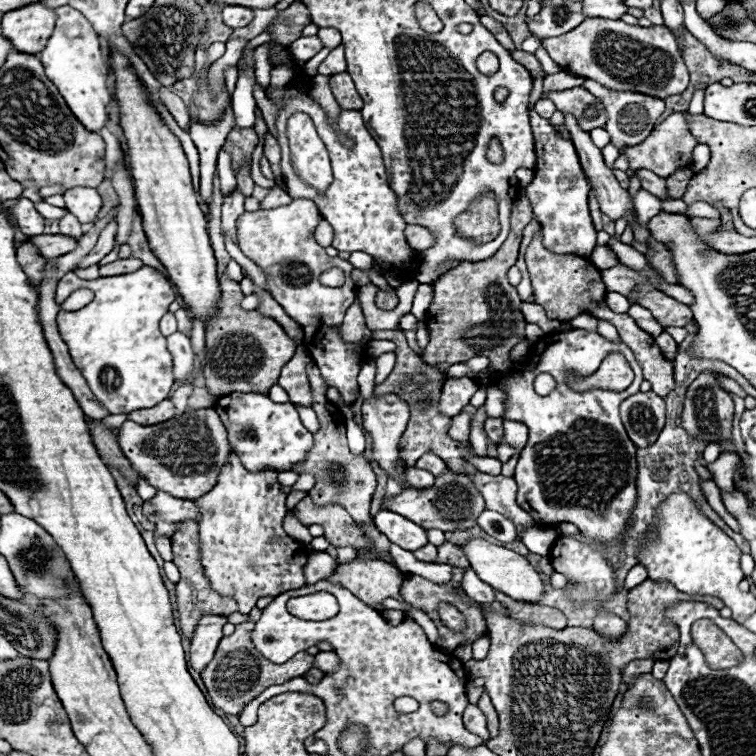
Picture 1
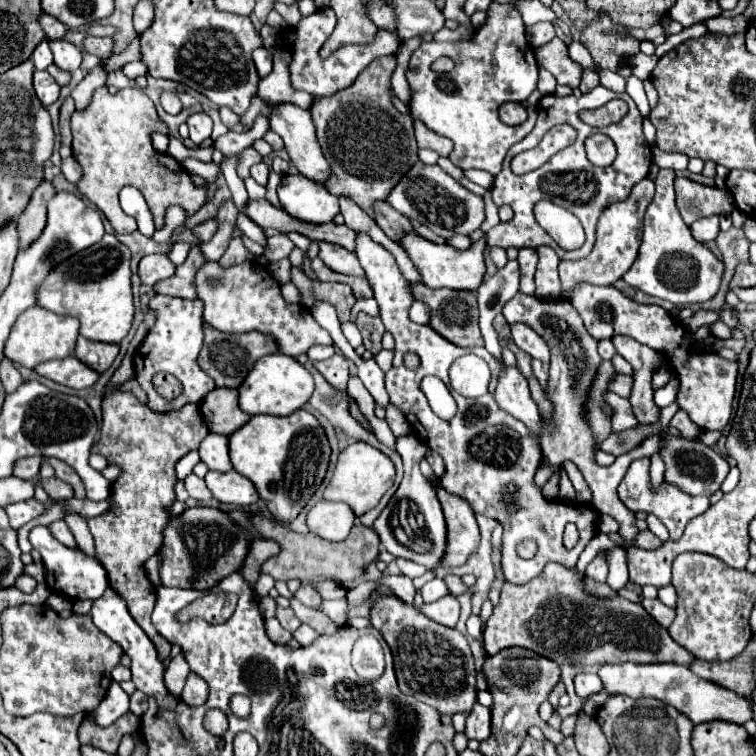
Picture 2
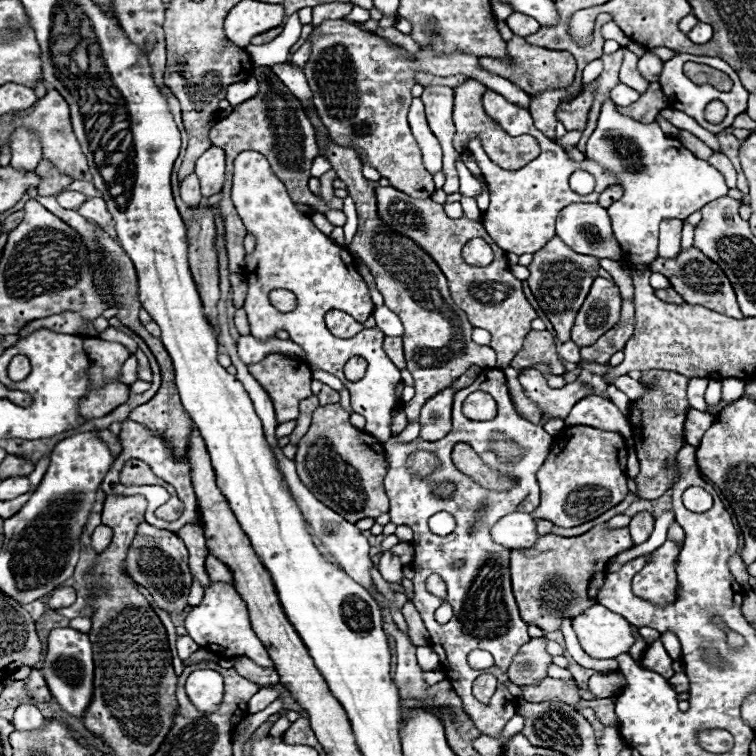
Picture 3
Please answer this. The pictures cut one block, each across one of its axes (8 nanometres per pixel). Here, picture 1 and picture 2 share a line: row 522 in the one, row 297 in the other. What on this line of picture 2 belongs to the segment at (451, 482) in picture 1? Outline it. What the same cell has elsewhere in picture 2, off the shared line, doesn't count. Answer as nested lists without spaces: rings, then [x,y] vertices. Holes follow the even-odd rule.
[[[412,284],[416,300],[422,300],[432,308],[432,320],[430,326],[440,332],[446,340],[450,340],[456,346],[472,348],[472,346],[484,346],[480,328],[478,328],[478,308],[476,308],[476,292],[462,292],[462,290],[432,290],[424,284]]]

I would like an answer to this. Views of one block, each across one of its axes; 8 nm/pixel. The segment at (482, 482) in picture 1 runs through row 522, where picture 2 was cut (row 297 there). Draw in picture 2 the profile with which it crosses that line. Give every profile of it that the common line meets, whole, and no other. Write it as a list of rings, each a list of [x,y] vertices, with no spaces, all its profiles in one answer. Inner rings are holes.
[[[518,292],[518,296],[514,296],[502,310],[504,318],[510,324],[522,322],[526,326],[530,326],[534,332],[538,332],[546,344],[550,346],[552,352],[552,360],[550,360],[550,390],[546,392],[546,396],[552,400],[554,404],[554,430],[548,430],[546,424],[542,422],[542,452],[548,456],[548,460],[552,464],[562,464],[564,460],[572,460],[584,480],[588,482],[594,498],[592,498],[592,506],[600,512],[600,514],[608,514],[612,518],[616,518],[620,522],[620,534],[622,538],[626,538],[628,542],[634,540],[638,528],[634,526],[634,512],[630,512],[628,508],[624,508],[624,504],[620,504],[620,498],[616,496],[616,488],[620,484],[620,480],[624,478],[630,462],[644,456],[652,456],[654,452],[660,452],[666,446],[668,438],[680,438],[680,432],[672,426],[666,428],[666,434],[660,436],[650,436],[646,438],[640,446],[634,450],[618,456],[615,462],[608,466],[602,467],[596,464],[594,460],[594,438],[592,438],[592,430],[584,420],[584,402],[586,402],[586,394],[588,388],[596,376],[596,370],[602,362],[602,358],[598,356],[596,350],[596,340],[588,334],[588,330],[582,324],[580,314],[572,308],[570,302],[566,300],[540,300],[536,296],[526,296],[522,292]]]

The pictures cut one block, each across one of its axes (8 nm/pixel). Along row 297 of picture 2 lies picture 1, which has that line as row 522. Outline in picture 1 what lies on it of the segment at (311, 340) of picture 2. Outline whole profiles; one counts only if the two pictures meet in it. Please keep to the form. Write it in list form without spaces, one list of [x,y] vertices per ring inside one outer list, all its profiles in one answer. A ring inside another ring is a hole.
[[[230,452],[218,484],[194,504],[200,510],[200,550],[206,576],[218,594],[236,600],[239,612],[249,614],[262,596],[278,596],[306,584],[302,568],[308,548],[304,550],[282,530],[282,520],[288,514],[286,494],[272,470],[248,472]]]

